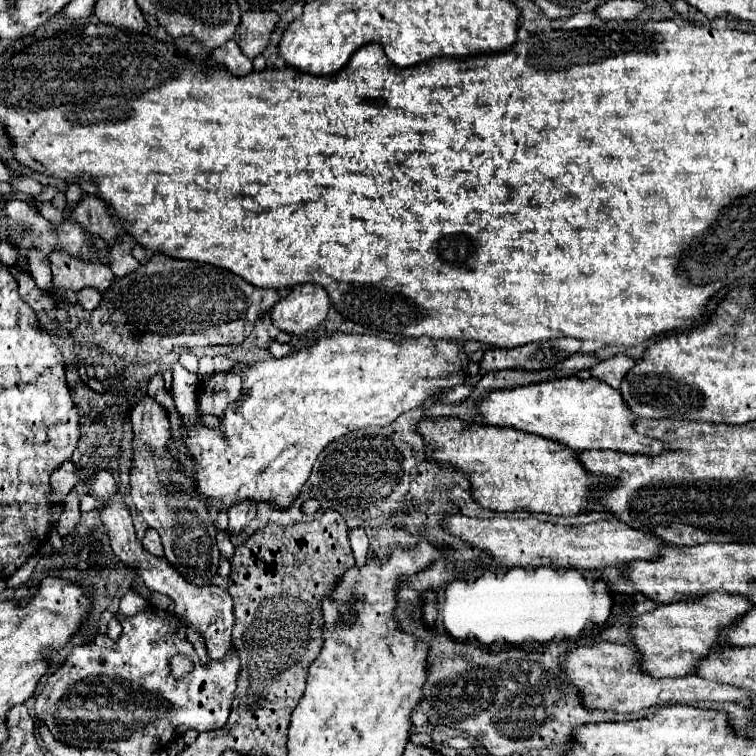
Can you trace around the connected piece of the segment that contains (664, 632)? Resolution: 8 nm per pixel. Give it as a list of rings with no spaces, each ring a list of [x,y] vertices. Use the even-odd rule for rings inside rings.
[[[709,591],[695,599],[659,605],[653,611],[635,617],[629,625],[629,633],[635,649],[641,653],[641,671],[657,679],[691,675],[693,667],[697,667],[697,661],[705,657],[705,651],[721,645],[717,639],[719,631],[729,623],[735,623],[749,607],[751,603],[745,597]]]

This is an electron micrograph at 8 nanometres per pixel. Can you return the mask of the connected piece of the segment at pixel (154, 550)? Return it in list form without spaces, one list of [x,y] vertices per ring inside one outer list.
[[[147,529],[147,531],[145,531],[143,549],[149,551],[151,555],[155,555],[155,557],[163,557],[163,547],[161,547],[161,539],[159,539],[157,531],[153,531],[153,529]]]

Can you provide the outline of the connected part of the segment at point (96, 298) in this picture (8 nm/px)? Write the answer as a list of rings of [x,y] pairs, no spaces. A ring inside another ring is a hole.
[[[85,287],[85,291],[79,291],[79,293],[77,293],[77,301],[79,301],[79,305],[81,305],[85,311],[93,311],[93,309],[97,309],[97,305],[99,305],[99,301],[101,301],[101,295],[97,295],[97,291]]]

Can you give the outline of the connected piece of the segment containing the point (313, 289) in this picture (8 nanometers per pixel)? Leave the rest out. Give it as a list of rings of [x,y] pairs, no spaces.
[[[295,285],[285,299],[271,309],[271,323],[285,333],[299,335],[323,323],[329,311],[329,295],[321,285]]]

